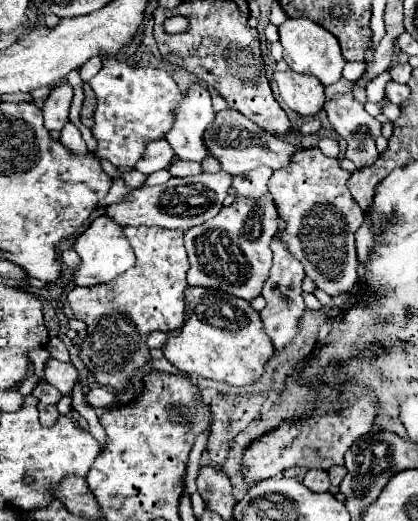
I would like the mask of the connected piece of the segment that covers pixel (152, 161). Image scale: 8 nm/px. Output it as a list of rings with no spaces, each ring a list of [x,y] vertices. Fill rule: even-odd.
[[[160,138],[156,142],[146,142],[146,150],[140,158],[140,162],[136,164],[136,170],[140,170],[142,174],[152,174],[156,170],[162,170],[162,168],[168,168],[172,164],[172,158],[174,158],[174,150],[170,148],[170,144]]]

